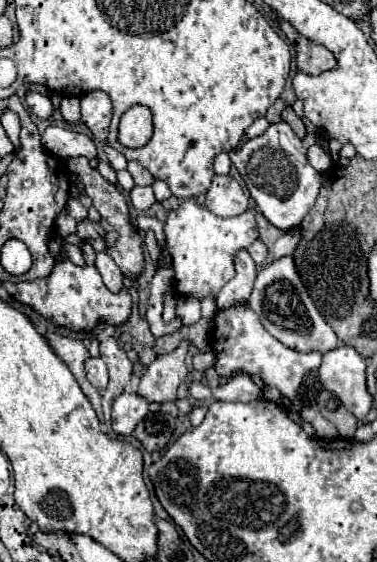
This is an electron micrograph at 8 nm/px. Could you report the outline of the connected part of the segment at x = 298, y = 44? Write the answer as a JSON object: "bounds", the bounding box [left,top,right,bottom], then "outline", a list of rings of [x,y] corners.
{"bounds":[281,21,337,75],"outline":[[[281,21],[281,29],[287,35],[289,43],[297,51],[297,67],[299,67],[299,71],[309,73],[309,75],[319,75],[323,71],[329,71],[329,69],[337,67],[337,59],[327,47],[321,47],[319,43],[313,43],[309,39],[301,37],[289,23]]]}

